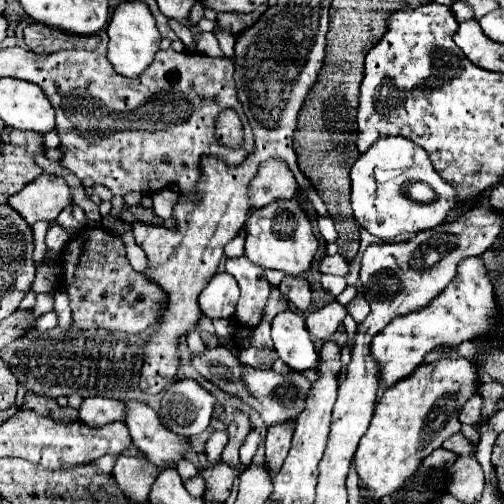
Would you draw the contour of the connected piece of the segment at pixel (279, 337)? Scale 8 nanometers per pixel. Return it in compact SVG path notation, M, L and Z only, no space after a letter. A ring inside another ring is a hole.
M284 310L272 320L272 340L278 356L292 370L308 370L318 362L318 354L304 316Z

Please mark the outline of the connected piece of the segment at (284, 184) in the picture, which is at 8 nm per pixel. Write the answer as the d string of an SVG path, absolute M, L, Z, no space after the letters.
M280 160L266 162L248 186L248 200L254 210L264 208L278 200L290 200L296 196L296 180L288 166Z

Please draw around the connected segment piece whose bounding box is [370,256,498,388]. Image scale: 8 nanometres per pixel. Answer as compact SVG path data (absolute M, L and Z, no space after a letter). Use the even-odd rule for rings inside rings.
M478 256L460 260L458 274L444 288L444 292L436 296L436 300L432 300L426 308L418 312L392 320L392 324L388 324L382 332L374 336L370 344L370 354L378 364L380 384L384 388L390 388L398 380L410 376L410 372L414 372L414 368L422 364L424 356L436 346L456 346L464 340L488 334L490 324L496 316L498 308L494 302L494 290L490 278L486 276L482 260Z

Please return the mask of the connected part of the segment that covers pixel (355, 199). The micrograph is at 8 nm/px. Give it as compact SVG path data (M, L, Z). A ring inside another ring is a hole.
M382 136L378 138L352 166L352 210L356 222L370 234L390 240L396 236L412 236L420 230L436 228L444 222L446 214L458 202L456 190L440 174L434 172L430 156L422 152L418 144L402 136ZM412 182L426 182L434 192L436 200L422 204L406 196L404 188Z

